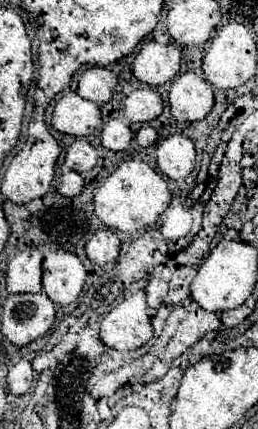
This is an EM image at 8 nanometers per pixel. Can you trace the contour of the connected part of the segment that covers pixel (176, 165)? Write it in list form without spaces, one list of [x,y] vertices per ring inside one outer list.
[[[174,133],[160,143],[160,147],[156,149],[156,159],[158,159],[158,167],[170,179],[180,181],[186,179],[194,169],[196,153],[188,137],[184,137],[182,133]]]

